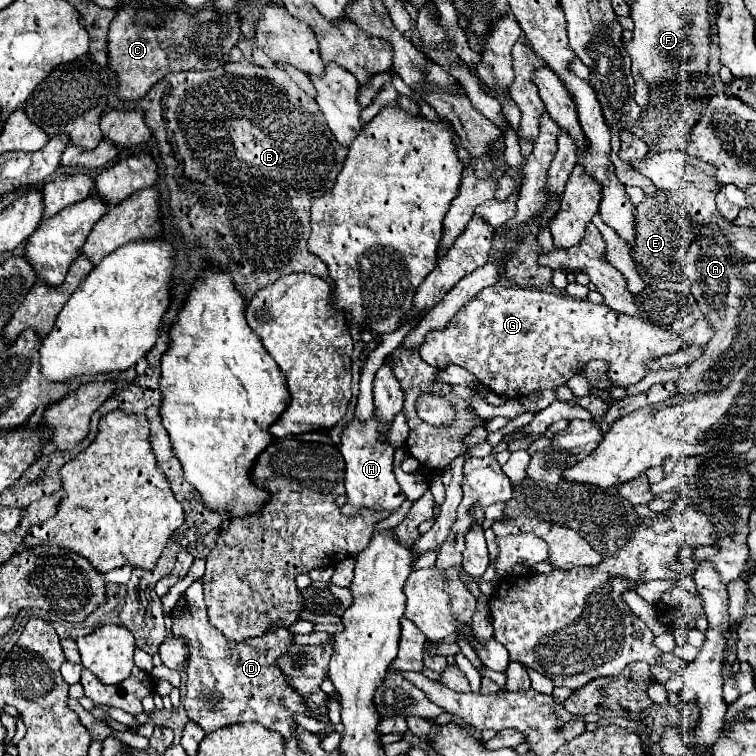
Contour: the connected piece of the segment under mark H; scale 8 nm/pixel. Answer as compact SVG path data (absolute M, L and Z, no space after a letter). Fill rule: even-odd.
M375 414L367 420L361 422L357 416L353 416L351 424L343 428L341 434L341 454L345 458L345 494L347 494L347 504L343 506L345 516L355 514L361 506L373 508L373 510L397 510L401 502L405 500L405 494L401 486L397 484L397 478L393 474L393 454L395 448L387 446L383 442L383 436L391 430L391 424L381 422Z

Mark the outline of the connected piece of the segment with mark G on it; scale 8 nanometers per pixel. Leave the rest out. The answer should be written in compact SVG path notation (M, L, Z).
M489 286L483 288L441 332L431 332L419 350L419 356L435 368L445 364L459 364L467 368L483 386L495 394L521 398L535 390L557 388L577 374L577 368L589 364L589 360L605 360L609 364L607 378L613 386L637 384L645 372L647 362L661 356L679 352L685 340L671 326L657 326L637 316L615 312L605 304L593 304L589 300L575 300L571 296L557 296L547 290L519 288L519 286Z

